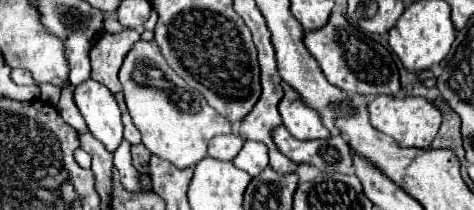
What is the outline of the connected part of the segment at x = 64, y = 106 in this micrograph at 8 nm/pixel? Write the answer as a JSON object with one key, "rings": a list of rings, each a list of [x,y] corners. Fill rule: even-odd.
{"rings":[[[72,85],[70,87],[66,87],[66,89],[62,89],[62,97],[60,97],[60,103],[58,103],[58,113],[62,115],[62,119],[68,123],[68,125],[72,125],[78,133],[84,133],[84,131],[88,131],[86,129],[86,123],[82,121],[82,115],[78,113],[78,107],[74,105],[74,101],[72,101]]]}

